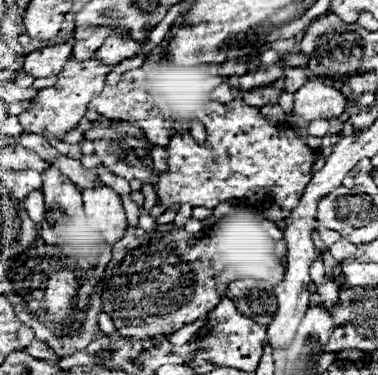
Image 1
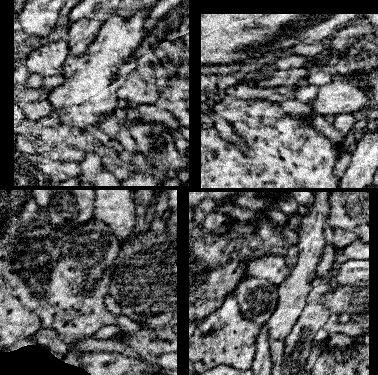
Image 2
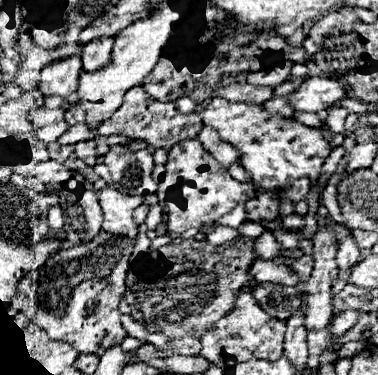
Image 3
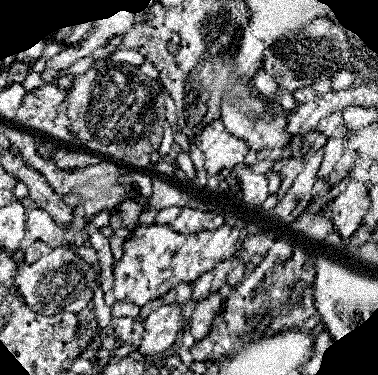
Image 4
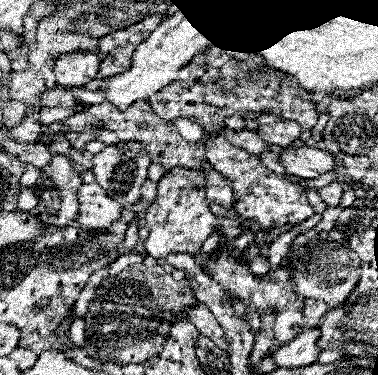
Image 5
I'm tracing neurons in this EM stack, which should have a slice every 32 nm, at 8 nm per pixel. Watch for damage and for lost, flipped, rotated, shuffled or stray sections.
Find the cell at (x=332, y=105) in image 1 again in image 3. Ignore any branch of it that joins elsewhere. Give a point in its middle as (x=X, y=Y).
(x=316, y=94)

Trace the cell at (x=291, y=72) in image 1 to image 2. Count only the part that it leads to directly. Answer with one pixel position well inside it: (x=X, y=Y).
(x=320, y=77)

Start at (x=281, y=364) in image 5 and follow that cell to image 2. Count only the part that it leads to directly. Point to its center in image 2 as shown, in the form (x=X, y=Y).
(x=354, y=272)

